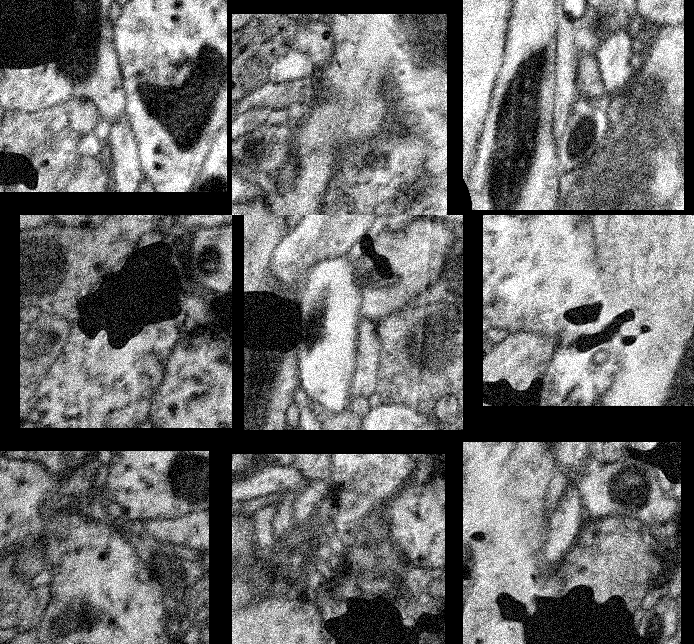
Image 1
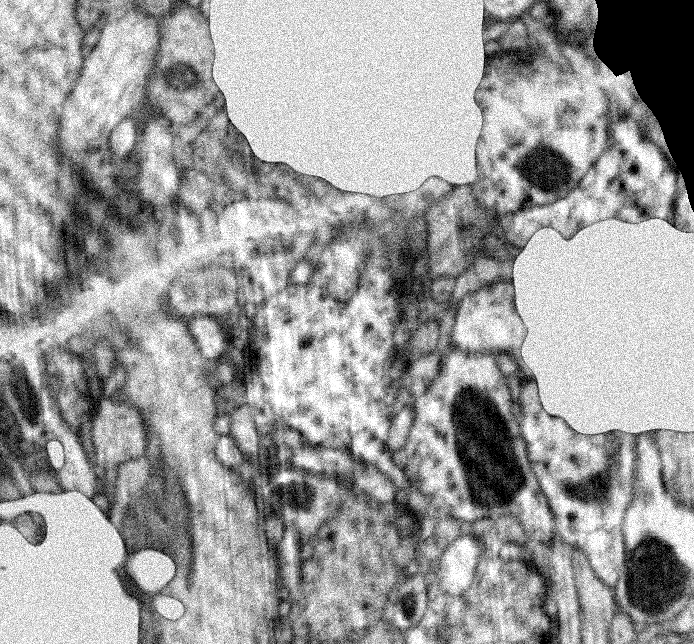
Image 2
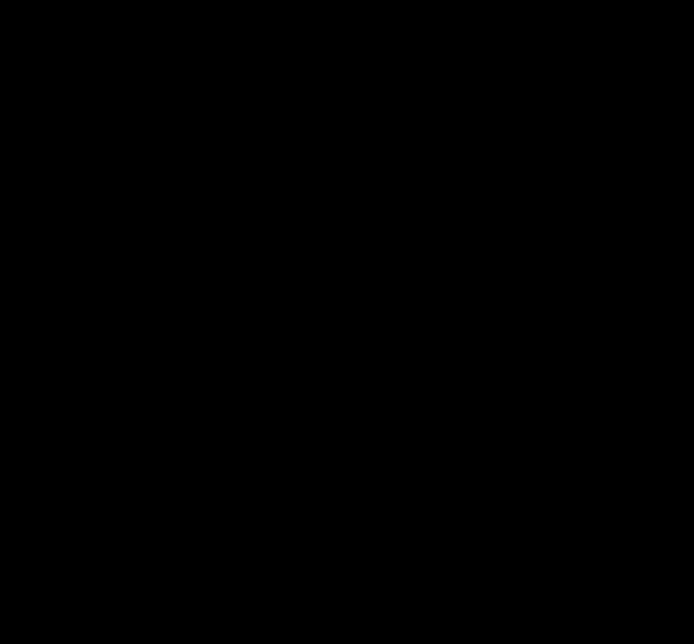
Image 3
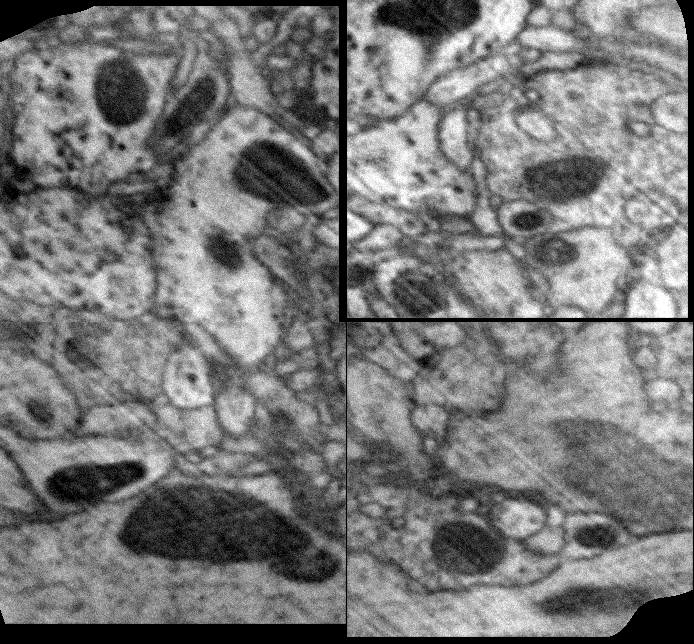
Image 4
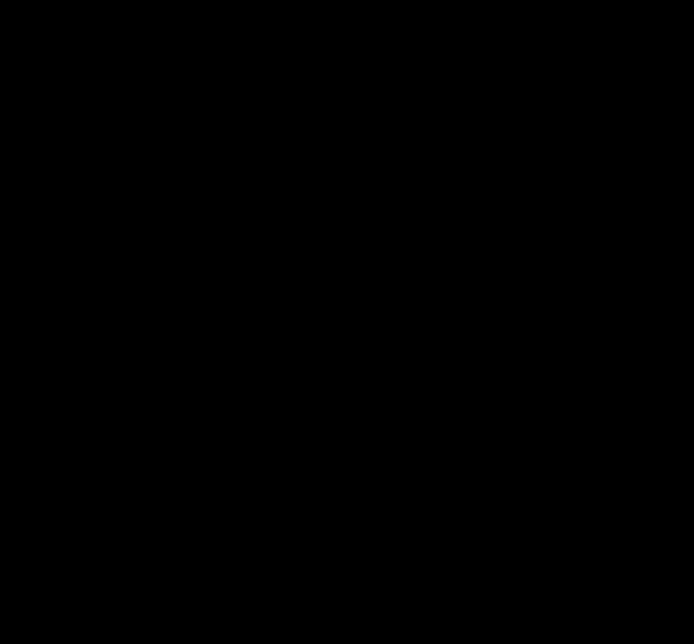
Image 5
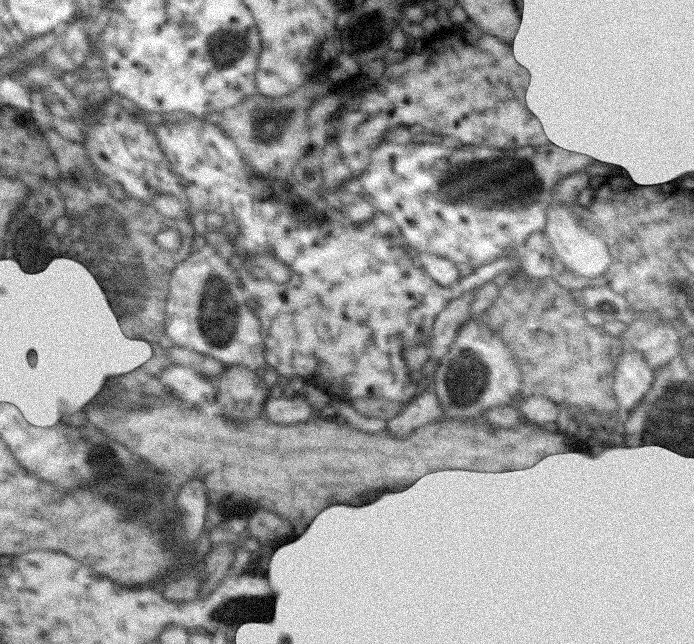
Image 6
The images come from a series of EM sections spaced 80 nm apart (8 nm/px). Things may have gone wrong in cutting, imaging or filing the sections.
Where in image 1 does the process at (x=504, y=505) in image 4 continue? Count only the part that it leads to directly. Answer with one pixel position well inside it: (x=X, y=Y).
(x=614, y=55)

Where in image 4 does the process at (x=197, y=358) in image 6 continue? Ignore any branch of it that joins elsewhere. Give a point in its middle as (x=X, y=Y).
(x=185, y=431)

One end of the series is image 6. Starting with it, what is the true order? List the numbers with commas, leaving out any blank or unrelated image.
6, 2, 1, 4

